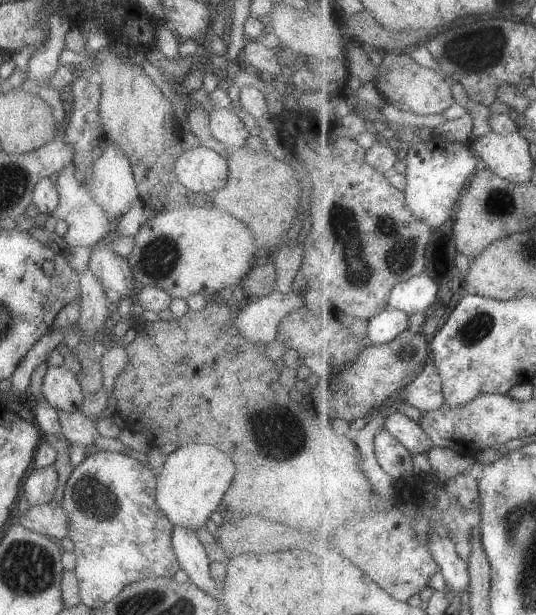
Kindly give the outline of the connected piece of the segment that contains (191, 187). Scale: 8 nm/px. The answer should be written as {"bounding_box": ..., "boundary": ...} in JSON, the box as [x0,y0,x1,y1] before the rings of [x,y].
{"bounding_box":[174,145,227,194],"boundary":[[[199,145],[183,150],[174,163],[174,174],[187,191],[207,194],[227,182],[227,162],[221,154]]]}

